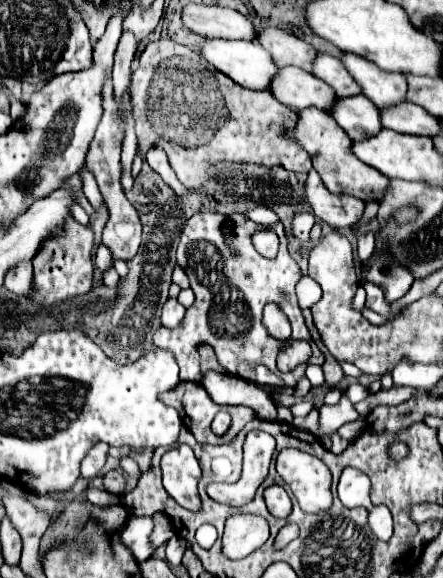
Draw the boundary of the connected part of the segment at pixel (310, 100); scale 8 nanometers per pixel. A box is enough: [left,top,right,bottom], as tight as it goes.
[270,66,334,112]

